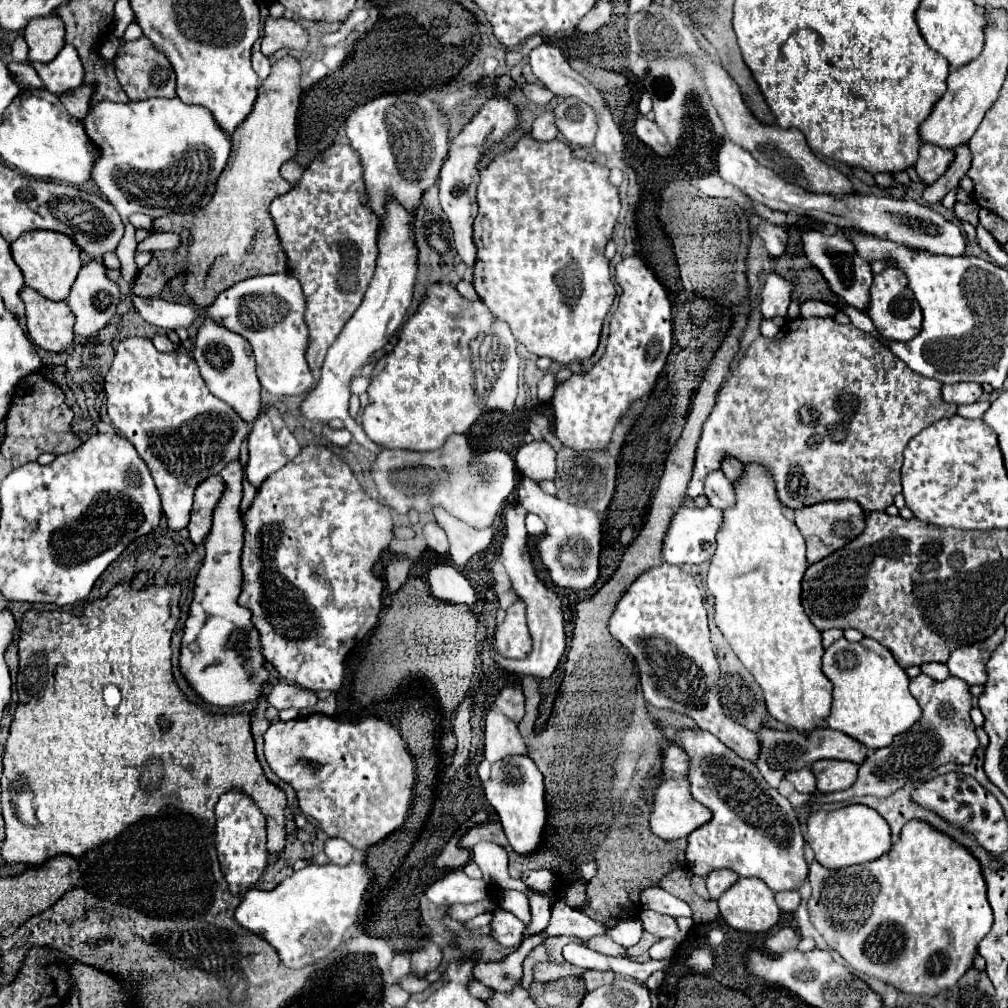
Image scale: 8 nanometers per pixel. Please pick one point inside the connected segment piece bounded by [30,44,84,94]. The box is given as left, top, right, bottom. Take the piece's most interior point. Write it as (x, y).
(65, 72)

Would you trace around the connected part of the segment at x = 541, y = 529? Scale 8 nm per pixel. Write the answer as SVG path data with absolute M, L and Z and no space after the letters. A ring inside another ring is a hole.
M528 514L528 516L526 516L526 528L528 528L528 532L534 534L534 536L540 536L540 534L546 532L544 522L542 522L540 516L536 516L536 514Z

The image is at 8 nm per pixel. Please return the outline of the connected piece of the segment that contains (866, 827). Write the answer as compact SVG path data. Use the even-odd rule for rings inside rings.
M852 804L832 812L826 810L812 812L808 818L808 842L814 850L816 860L824 868L832 868L832 870L870 862L886 854L892 846L890 826L882 820L882 816L878 816L878 812L860 804Z

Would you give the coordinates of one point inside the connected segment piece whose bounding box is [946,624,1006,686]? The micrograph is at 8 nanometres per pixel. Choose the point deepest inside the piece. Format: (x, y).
(969, 663)

